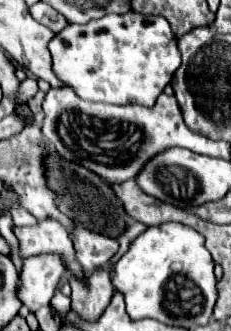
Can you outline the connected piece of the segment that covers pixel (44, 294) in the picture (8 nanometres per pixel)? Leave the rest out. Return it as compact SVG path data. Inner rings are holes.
M47 254L23 258L23 268L19 272L19 300L23 302L23 306L27 306L31 312L49 306L59 278L65 272L67 270L63 268L59 256Z

